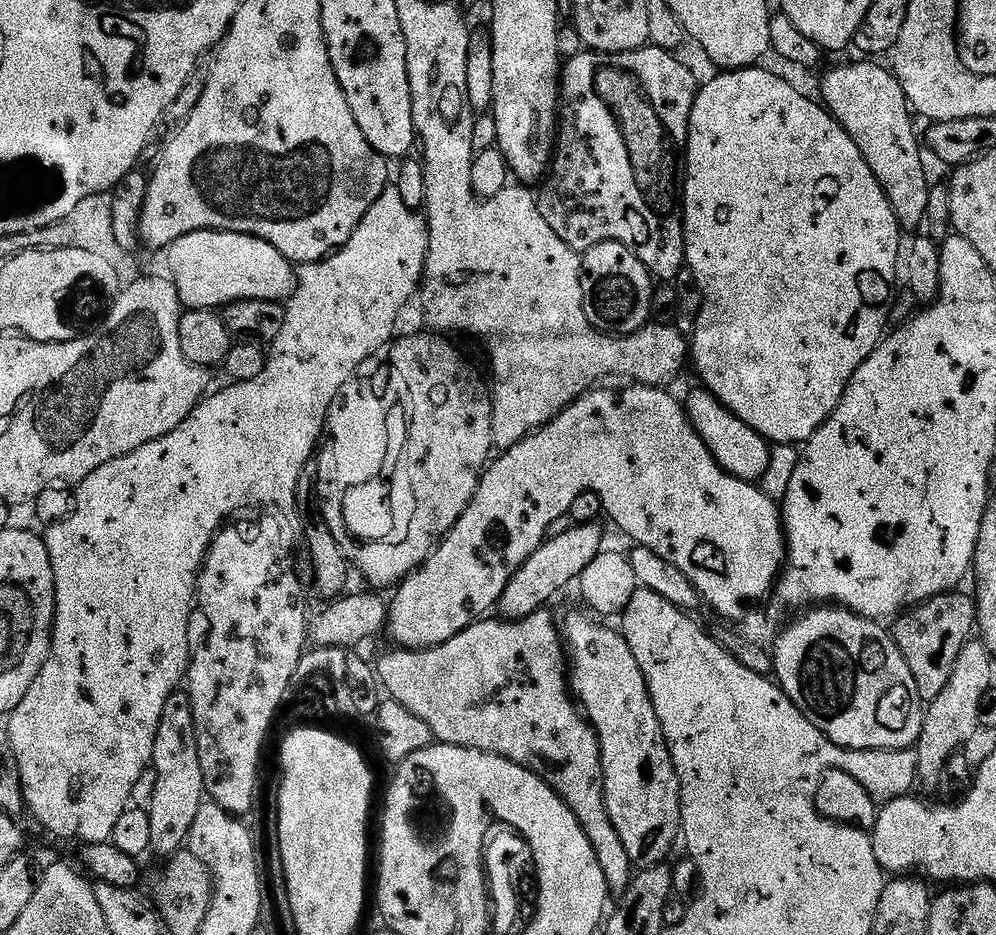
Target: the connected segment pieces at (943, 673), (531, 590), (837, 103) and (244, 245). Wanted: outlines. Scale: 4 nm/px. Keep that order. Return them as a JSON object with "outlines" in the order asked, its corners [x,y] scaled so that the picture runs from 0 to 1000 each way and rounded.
{"outlines":[[[[957,631],[929,642],[899,664],[898,683],[906,704],[910,704],[910,712],[914,712],[914,721],[918,721],[918,734],[922,734],[924,748],[929,751],[942,747],[946,738],[950,738],[950,729],[954,729],[954,721],[958,721],[958,708],[962,708],[962,702],[977,683],[981,671],[980,643],[966,634]]],[[[601,559],[570,563],[567,569],[560,570],[561,568],[559,568],[553,576],[543,582],[540,588],[536,588],[536,593],[532,593],[532,597],[528,597],[526,604],[512,618],[500,647],[500,655],[503,655],[501,658],[510,665],[523,663],[532,657],[549,651],[551,649],[550,645],[557,640],[560,633],[564,632],[565,629],[572,628],[573,625],[575,628],[581,621],[584,610],[588,610],[588,605],[592,605],[592,601],[596,601],[596,597],[601,595],[607,585],[606,569],[602,564]]],[[[847,68],[844,73],[835,73],[831,78],[825,81],[825,107],[829,112],[832,120],[840,128],[840,130],[849,139],[849,143],[853,143],[853,148],[861,156],[861,160],[865,160],[865,165],[869,169],[869,178],[873,178],[873,182],[878,182],[878,190],[882,190],[882,195],[886,199],[886,203],[891,207],[894,220],[898,225],[898,229],[902,233],[905,245],[912,246],[912,244],[924,244],[929,243],[931,236],[931,217],[934,214],[934,194],[932,195],[932,184],[928,181],[928,167],[924,164],[926,160],[926,150],[922,144],[920,147],[920,137],[916,134],[918,129],[918,121],[913,112],[910,101],[906,96],[906,92],[902,88],[899,77],[888,73],[884,68]]],[[[196,248],[179,255],[167,266],[171,298],[181,316],[182,326],[189,332],[221,332],[240,321],[263,323],[292,322],[299,307],[299,291],[292,278],[288,278],[271,259],[242,248]]]]}

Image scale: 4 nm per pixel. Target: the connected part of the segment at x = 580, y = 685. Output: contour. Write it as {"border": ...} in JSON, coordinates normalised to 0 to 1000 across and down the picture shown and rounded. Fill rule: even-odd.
{"border":[[[589,653],[586,655],[574,655],[564,663],[564,683],[572,707],[572,739],[602,795],[608,871],[612,873],[612,879],[620,890],[620,896],[624,898],[624,905],[629,907],[635,925],[643,930],[655,928],[672,919],[670,916],[674,913],[675,906],[681,903],[684,893],[683,833],[677,824],[661,764],[657,764],[657,751],[651,741],[649,725],[641,708],[637,708],[637,699],[629,682],[619,673],[617,676],[616,673],[609,672],[606,668],[609,666],[599,665]]]}

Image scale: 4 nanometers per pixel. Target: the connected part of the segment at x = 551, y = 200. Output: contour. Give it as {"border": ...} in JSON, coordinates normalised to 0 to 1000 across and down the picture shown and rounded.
{"border":[[[652,49],[636,56],[595,56],[583,53],[565,70],[562,82],[562,109],[560,112],[560,144],[552,183],[540,205],[542,228],[548,233],[552,246],[568,259],[580,272],[591,270],[609,257],[629,263],[651,286],[651,290],[663,302],[678,301],[679,294],[689,284],[687,276],[687,189],[689,187],[689,168],[691,165],[691,136],[693,122],[701,97],[699,81],[682,64],[682,59],[667,51]]]}

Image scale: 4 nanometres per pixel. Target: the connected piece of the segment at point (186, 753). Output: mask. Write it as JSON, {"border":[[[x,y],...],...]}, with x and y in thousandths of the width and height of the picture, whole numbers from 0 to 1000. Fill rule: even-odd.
{"border":[[[188,739],[174,740],[171,747],[167,747],[167,755],[163,755],[163,768],[159,772],[159,785],[155,789],[151,826],[152,829],[157,829],[157,835],[153,839],[153,857],[147,860],[151,875],[152,910],[158,911],[162,918],[168,918],[188,904],[195,875],[199,875],[199,866],[207,858],[203,815],[199,815],[195,759]]]}

